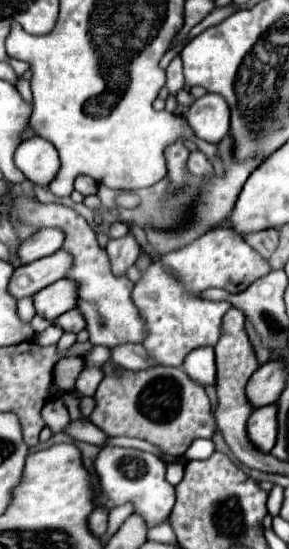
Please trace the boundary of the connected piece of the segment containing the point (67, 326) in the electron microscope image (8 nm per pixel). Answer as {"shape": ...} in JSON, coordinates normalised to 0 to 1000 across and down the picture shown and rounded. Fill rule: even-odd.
{"shape":[[[270,565],[221,568],[208,579],[187,583],[187,590],[208,594],[221,605],[256,605],[256,608],[270,608],[277,601],[291,601],[291,594],[298,594],[298,587],[291,587],[291,579],[277,579]]]}

